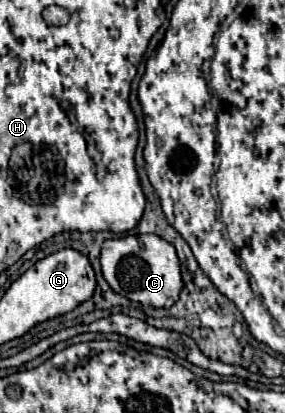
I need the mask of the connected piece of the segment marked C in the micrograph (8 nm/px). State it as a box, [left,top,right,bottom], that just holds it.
[101,233,183,307]

